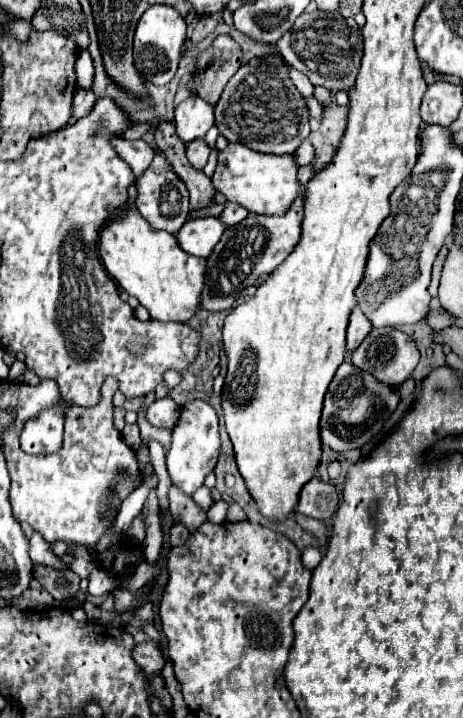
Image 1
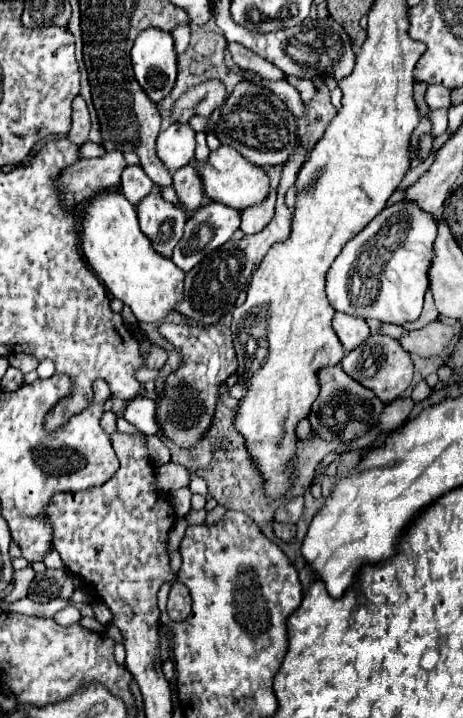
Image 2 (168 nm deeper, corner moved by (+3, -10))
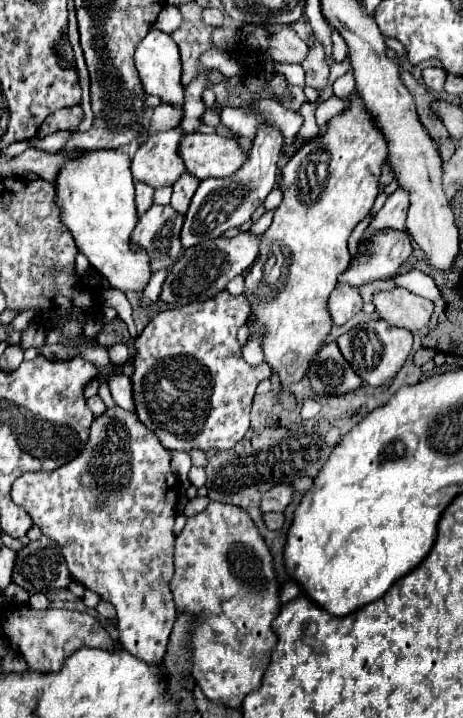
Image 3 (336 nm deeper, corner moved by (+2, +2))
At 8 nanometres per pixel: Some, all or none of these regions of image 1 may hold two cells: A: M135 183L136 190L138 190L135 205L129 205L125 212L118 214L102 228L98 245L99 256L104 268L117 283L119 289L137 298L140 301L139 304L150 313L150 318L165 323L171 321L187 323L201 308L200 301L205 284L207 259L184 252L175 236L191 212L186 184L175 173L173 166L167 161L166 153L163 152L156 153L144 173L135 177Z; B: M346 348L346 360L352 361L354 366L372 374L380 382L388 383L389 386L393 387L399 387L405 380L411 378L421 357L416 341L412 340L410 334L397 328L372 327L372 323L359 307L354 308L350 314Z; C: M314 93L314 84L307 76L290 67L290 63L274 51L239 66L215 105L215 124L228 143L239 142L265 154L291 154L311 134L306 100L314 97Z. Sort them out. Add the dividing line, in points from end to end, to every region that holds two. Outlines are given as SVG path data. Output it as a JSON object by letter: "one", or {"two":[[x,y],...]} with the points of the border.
{"A":{"two":[[135,205],[137,211],[149,225],[156,229],[169,231],[174,235]]},"B":{"two":[[373,327],[351,352],[350,359]]},"C":{"two":[[291,67],[289,69],[290,80],[307,98]]}}

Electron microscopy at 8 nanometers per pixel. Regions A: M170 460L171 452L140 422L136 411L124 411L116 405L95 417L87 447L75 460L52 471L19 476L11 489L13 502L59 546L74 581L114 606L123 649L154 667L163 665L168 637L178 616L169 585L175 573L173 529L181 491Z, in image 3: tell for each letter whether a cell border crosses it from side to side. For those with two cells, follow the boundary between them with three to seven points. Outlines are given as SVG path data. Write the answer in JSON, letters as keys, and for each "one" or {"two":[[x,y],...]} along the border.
{"A":"one"}

